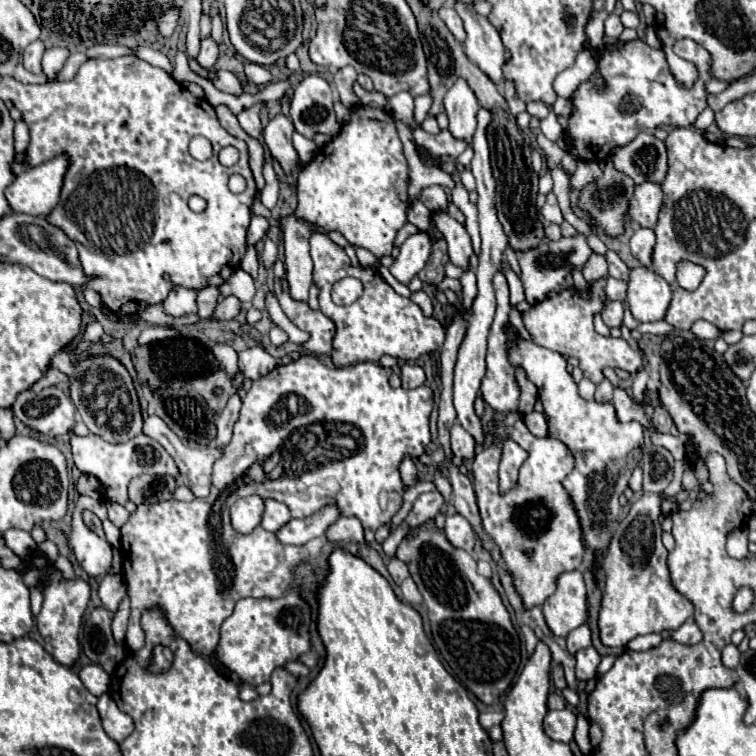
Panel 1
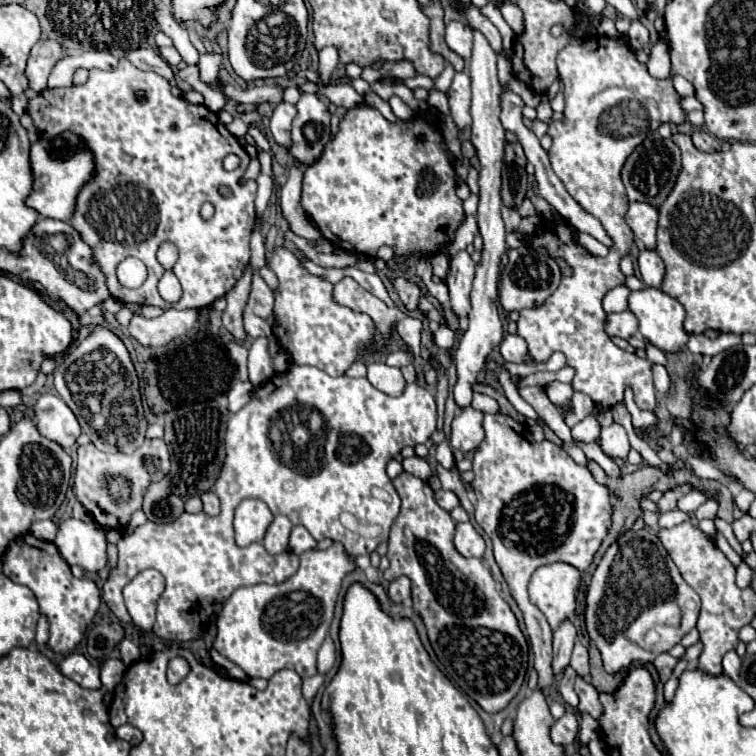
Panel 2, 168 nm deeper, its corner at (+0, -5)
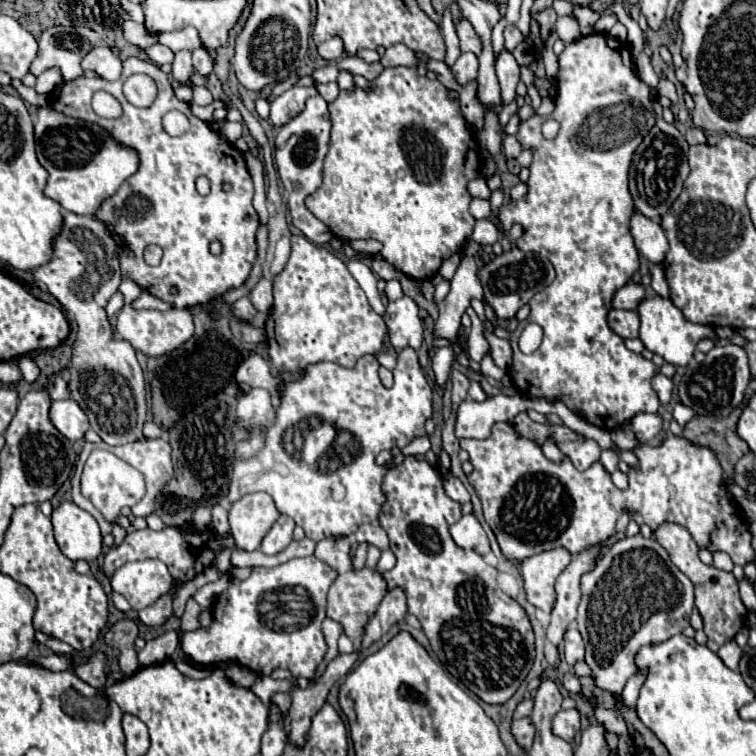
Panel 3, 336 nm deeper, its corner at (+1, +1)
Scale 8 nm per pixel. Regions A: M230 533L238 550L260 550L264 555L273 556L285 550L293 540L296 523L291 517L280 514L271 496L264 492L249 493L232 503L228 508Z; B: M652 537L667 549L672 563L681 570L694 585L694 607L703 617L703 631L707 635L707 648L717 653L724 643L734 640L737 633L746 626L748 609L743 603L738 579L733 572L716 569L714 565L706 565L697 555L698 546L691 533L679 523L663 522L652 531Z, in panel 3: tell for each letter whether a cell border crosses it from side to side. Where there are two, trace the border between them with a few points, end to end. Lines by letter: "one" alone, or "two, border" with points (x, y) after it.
A: two, border (280, 514), (265, 533), (258, 549)
B: one

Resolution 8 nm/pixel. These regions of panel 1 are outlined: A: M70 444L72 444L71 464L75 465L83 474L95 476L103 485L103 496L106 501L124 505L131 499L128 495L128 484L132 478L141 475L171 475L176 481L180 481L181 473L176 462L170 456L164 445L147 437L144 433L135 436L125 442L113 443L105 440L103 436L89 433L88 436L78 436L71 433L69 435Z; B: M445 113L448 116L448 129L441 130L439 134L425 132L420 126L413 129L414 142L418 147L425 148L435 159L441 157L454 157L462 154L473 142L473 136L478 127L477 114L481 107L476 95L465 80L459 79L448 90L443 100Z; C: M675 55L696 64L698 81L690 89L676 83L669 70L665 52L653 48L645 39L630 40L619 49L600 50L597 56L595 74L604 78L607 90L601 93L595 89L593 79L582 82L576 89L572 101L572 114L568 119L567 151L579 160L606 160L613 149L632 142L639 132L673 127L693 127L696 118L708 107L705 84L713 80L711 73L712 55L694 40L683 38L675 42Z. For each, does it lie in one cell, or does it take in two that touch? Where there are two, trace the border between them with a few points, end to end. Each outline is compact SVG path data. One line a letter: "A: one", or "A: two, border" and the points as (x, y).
A: one
B: two, border (446, 129), (458, 139), (469, 145)
C: one

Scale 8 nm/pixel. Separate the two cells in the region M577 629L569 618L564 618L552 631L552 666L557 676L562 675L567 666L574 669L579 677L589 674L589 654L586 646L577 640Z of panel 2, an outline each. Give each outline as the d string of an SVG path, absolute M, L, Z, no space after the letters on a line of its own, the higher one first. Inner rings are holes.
M564 618L557 626L557 629L553 629L553 671L555 675L560 676L564 672L565 668L569 666L569 658L572 656L573 646L577 641L577 627L569 618Z
M579 640L575 641L575 645L573 646L572 656L569 658L569 667L574 669L579 677L589 674L589 654L586 646Z

